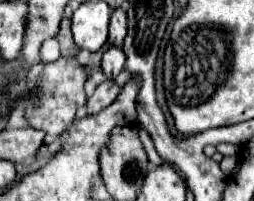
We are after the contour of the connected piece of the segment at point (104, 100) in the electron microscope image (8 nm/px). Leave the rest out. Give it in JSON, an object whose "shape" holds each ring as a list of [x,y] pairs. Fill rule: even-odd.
{"shape":[[[105,80],[105,82],[101,82],[101,84],[95,88],[93,96],[87,100],[87,112],[89,112],[89,114],[101,112],[103,108],[107,108],[107,106],[117,98],[119,92],[121,92],[121,84],[117,84],[115,80]]]}

